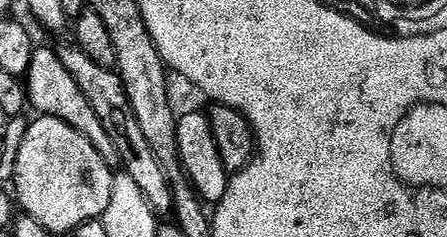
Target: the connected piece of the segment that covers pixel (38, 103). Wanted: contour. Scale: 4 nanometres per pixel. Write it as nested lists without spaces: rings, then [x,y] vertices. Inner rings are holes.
[[[40,45],[33,52],[25,75],[25,85],[27,100],[32,111],[39,110],[35,112],[69,124],[77,132],[81,132],[81,136],[85,136],[85,140],[89,140],[89,144],[93,144],[93,148],[97,148],[101,160],[105,160],[107,166],[112,168],[119,166],[117,148],[113,148],[113,140],[109,140],[101,120],[97,120],[97,112],[93,112],[89,100],[85,100],[85,96],[82,94],[81,88],[77,88],[73,76],[69,76],[69,71],[61,64],[58,49],[50,50],[49,47]]]

